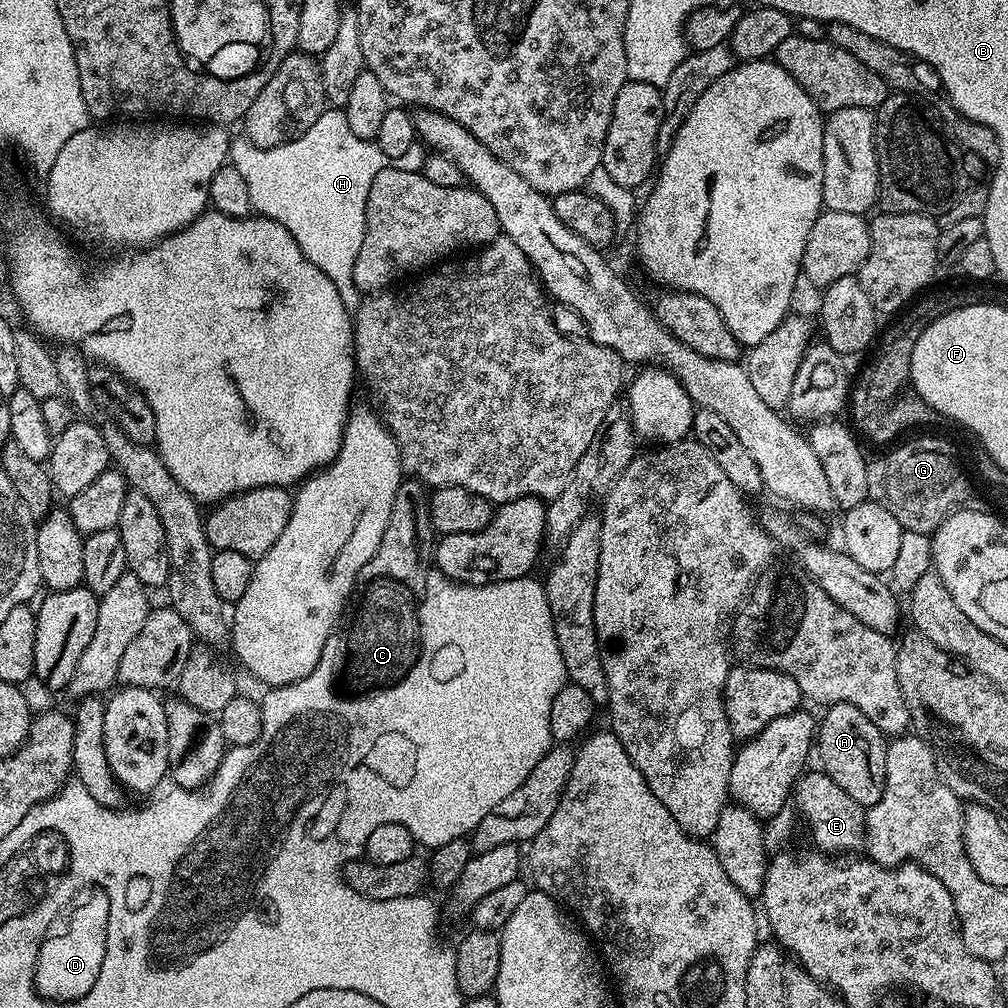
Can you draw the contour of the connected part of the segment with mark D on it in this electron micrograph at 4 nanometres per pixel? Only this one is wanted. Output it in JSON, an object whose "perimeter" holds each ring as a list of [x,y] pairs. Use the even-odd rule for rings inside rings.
{"perimeter":[[[93,887],[87,893],[86,900],[92,903],[92,908],[88,908],[88,916],[84,916],[80,924],[69,919],[63,925],[62,932],[66,934],[72,932],[72,940],[57,940],[54,934],[48,934],[38,946],[34,963],[34,988],[45,1000],[58,1002],[61,1006],[71,1000],[86,998],[86,994],[94,990],[94,982],[98,982],[98,974],[102,970],[102,962],[106,954],[111,899],[103,890]],[[96,900],[107,900],[104,908],[100,908],[100,916],[96,916]]]}

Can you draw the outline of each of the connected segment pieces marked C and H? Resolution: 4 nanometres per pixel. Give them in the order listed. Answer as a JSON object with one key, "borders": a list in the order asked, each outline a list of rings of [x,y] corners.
{"borders":[[[[373,580],[367,585],[352,633],[347,633],[348,657],[346,676],[356,684],[369,684],[369,689],[380,690],[403,680],[420,657],[420,613],[413,592],[397,580]]],[[[331,106],[325,107],[318,122],[314,122],[314,126],[306,130],[306,134],[282,146],[255,148],[248,139],[239,139],[231,141],[228,160],[234,166],[234,170],[242,174],[246,187],[250,190],[253,209],[259,215],[286,226],[294,242],[298,242],[302,254],[306,254],[306,258],[314,262],[314,266],[318,266],[318,270],[322,270],[322,274],[326,274],[326,278],[330,278],[334,286],[338,286],[338,294],[342,294],[344,305],[350,310],[359,308],[362,294],[356,289],[354,266],[364,241],[366,202],[370,186],[374,178],[378,178],[378,174],[386,167],[386,158],[382,150],[375,142],[358,138],[358,134],[350,130],[350,122],[346,122],[344,111]]]]}

